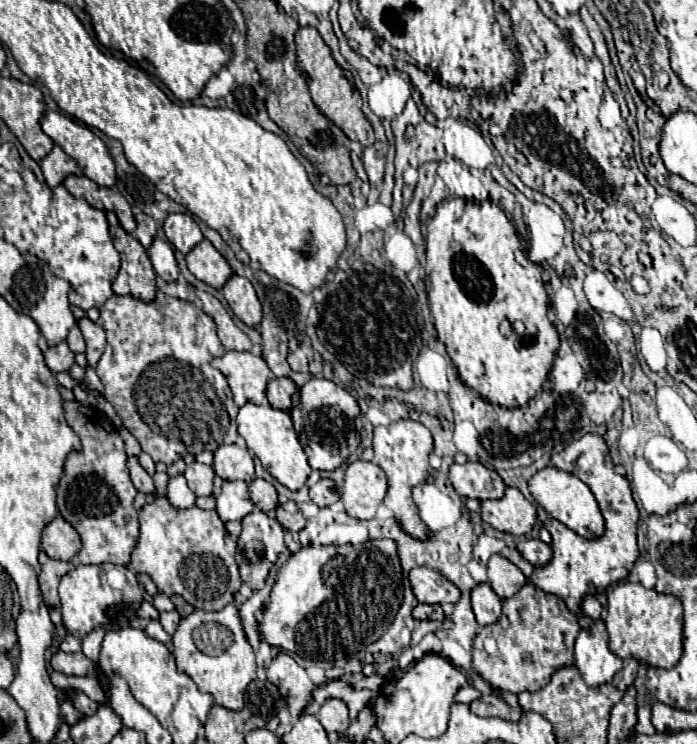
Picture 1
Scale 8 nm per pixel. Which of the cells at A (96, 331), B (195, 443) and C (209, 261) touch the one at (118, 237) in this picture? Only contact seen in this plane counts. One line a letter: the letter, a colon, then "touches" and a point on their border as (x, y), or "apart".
A: apart
B: touches (137, 297)
C: apart

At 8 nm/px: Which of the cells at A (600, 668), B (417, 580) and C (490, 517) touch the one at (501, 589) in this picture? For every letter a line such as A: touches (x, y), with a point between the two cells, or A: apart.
A: apart
B: apart
C: apart

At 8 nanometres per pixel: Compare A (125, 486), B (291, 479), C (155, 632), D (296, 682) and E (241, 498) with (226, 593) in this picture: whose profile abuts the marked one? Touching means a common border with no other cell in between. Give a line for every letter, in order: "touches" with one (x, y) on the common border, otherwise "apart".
A: touches (137, 539)
B: apart
C: apart
D: apart
E: touches (219, 516)

